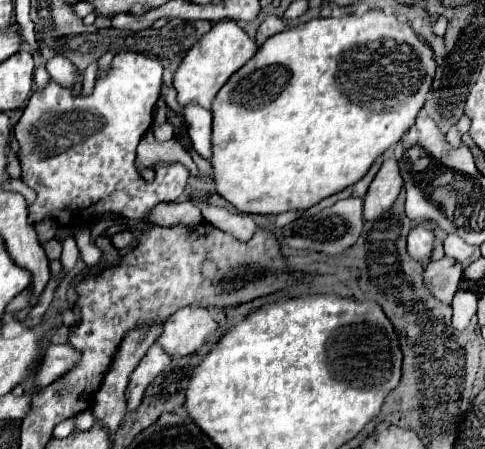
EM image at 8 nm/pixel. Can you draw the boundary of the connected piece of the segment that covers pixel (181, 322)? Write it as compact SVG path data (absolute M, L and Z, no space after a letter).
M202 307L178 309L164 321L162 335L158 337L160 347L170 357L184 357L198 351L218 329L218 323L214 321L216 313L218 309Z

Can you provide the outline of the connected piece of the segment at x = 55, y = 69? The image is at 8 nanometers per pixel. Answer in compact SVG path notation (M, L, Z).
M56 55L52 57L48 63L46 63L46 69L50 73L52 79L56 79L60 85L64 87L74 87L82 75L80 69L76 69L66 57L62 55Z

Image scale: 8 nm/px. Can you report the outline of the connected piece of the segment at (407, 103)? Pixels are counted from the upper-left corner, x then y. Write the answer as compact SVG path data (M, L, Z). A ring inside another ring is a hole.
M368 11L362 17L348 15L342 19L312 19L304 25L284 29L276 33L276 37L268 39L264 45L258 47L256 55L240 73L234 73L232 81L220 89L216 101L212 101L214 113L214 127L212 127L212 169L214 169L214 187L218 195L230 201L242 213L256 213L256 215L278 215L284 211L300 209L306 211L312 205L320 203L322 199L354 185L358 179L366 175L370 165L376 157L384 155L400 137L414 125L418 111L426 101L426 93L430 91L434 79L436 63L432 59L432 49L424 45L424 41L410 29L410 25L400 25L394 15L386 15L382 11Z

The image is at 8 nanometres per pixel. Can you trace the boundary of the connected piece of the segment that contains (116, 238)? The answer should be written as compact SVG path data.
M130 231L114 233L110 239L112 239L112 243L114 243L118 249L124 249L124 247L128 247L128 245L132 245L132 243L134 243L134 235L132 235Z

